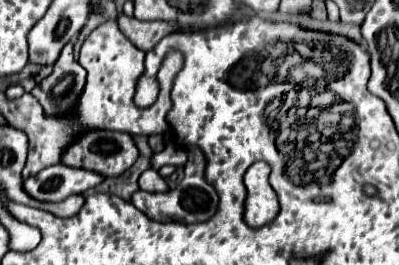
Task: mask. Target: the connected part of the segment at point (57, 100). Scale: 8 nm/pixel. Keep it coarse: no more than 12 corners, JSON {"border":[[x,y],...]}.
{"border":[[67,44],[31,94],[45,112],[73,108],[85,68]]}

